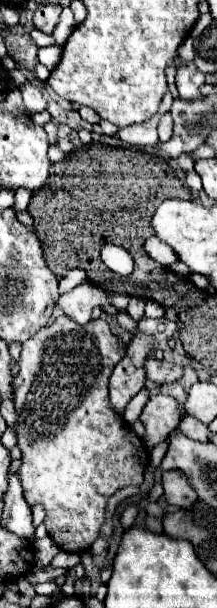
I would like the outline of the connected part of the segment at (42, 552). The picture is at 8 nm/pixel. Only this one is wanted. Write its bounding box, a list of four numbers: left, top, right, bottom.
[33,535,60,569]

